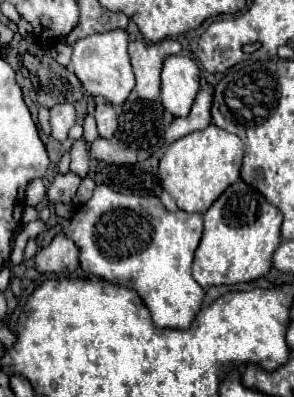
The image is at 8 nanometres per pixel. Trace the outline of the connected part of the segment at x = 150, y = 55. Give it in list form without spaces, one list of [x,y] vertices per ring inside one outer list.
[[[134,40],[128,44],[128,54],[136,74],[134,92],[144,100],[156,100],[160,96],[160,72],[168,56],[180,54],[182,46],[176,40],[162,42],[144,42]]]

